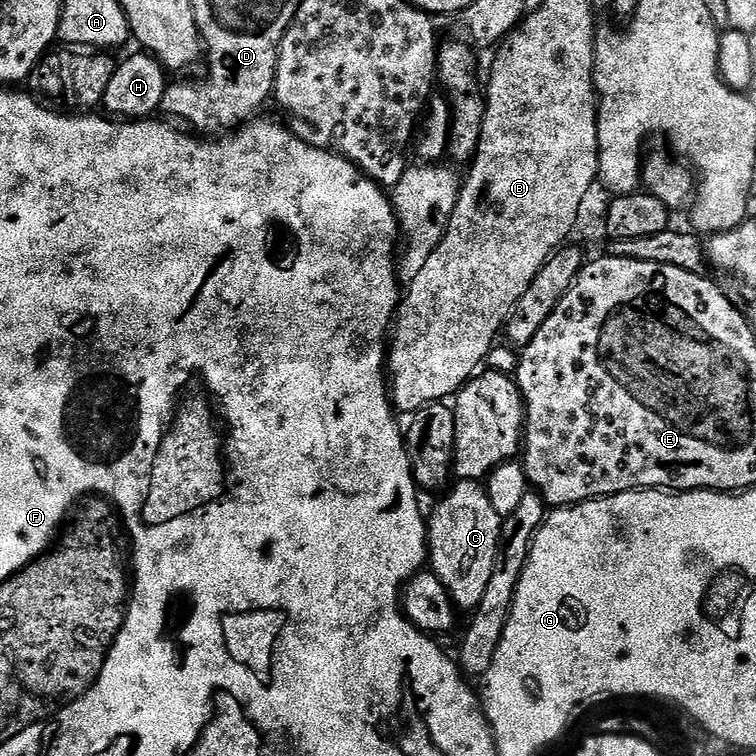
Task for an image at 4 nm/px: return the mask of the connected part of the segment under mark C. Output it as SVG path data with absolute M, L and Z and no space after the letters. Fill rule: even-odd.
M456 480L448 497L427 517L428 560L431 571L444 583L457 609L474 610L490 586L490 574L500 549L502 518L490 502L487 487L474 480Z

